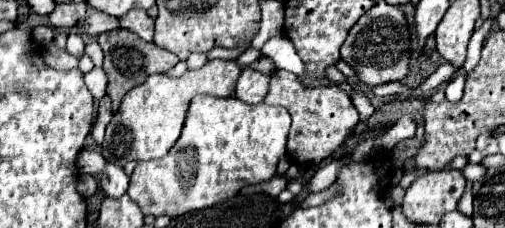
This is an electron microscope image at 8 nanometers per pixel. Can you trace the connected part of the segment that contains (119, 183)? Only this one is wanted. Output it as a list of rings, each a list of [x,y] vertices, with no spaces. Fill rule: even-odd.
[[[107,165],[105,173],[103,173],[103,179],[99,181],[101,189],[107,193],[107,197],[113,197],[113,199],[121,199],[125,193],[127,193],[127,185],[129,185],[129,177],[123,173],[121,167],[117,165]]]

